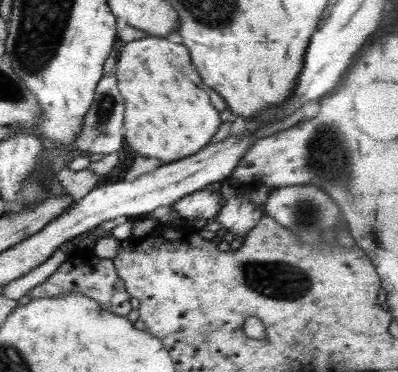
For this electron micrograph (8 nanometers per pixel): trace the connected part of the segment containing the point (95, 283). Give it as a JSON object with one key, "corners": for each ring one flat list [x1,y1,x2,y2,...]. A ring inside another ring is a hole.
{"corners":[[75,247,64,262,43,283,36,285,26,293,27,297,39,299,40,297,57,297,62,293,82,293,99,302,101,308,120,317,127,317,132,311,130,295,125,291,124,281,117,275,113,260,106,256,94,253,91,248]]}

